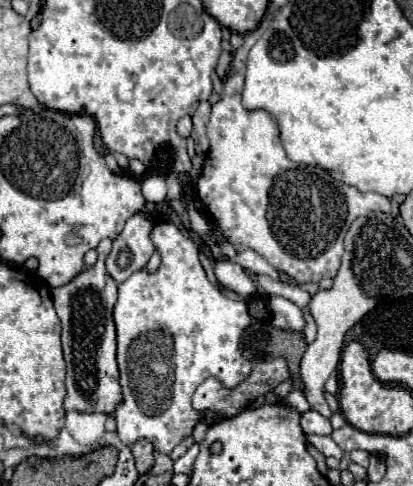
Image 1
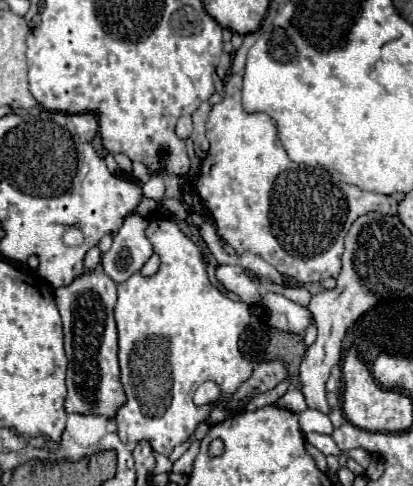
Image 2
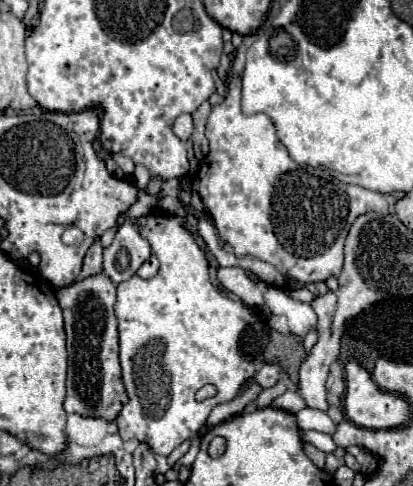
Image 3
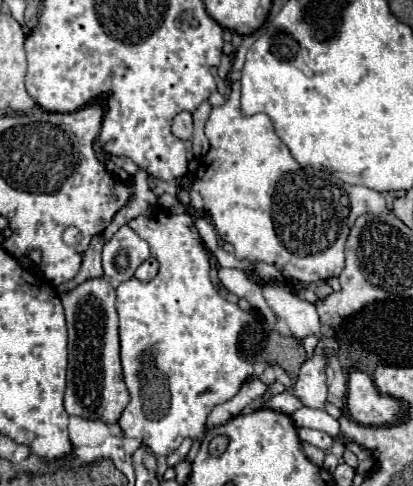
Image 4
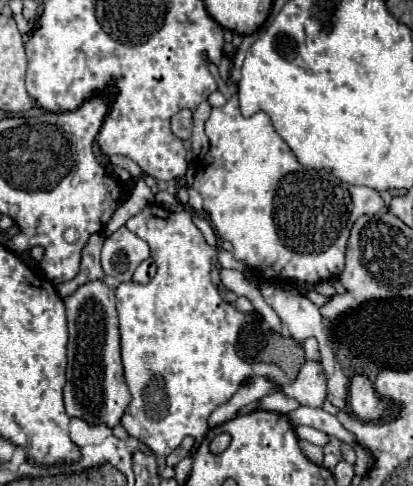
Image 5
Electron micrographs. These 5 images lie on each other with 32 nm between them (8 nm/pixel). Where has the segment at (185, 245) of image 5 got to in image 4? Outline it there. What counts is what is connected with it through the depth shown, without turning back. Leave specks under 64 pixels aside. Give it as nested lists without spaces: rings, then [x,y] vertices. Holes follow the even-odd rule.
[[[154,208],[154,210],[146,210],[144,214],[132,218],[132,220],[128,222],[128,226],[130,226],[138,236],[142,236],[142,238],[150,244],[150,252],[152,252],[152,256],[158,260],[158,266],[160,266],[160,268],[158,268],[158,274],[156,274],[150,282],[138,282],[136,278],[132,278],[132,280],[128,280],[128,282],[122,282],[122,284],[116,288],[116,312],[118,312],[118,316],[120,316],[120,348],[122,348],[120,356],[122,356],[122,368],[124,368],[124,382],[126,382],[126,386],[128,386],[130,398],[132,398],[130,404],[124,408],[124,412],[122,412],[118,424],[122,426],[122,430],[124,430],[124,434],[126,434],[128,438],[138,438],[138,440],[140,440],[142,444],[146,444],[156,456],[168,456],[170,452],[174,452],[174,450],[182,444],[184,438],[202,440],[204,434],[206,434],[206,418],[208,418],[208,414],[212,412],[212,408],[218,406],[218,404],[222,404],[222,402],[228,402],[228,400],[240,390],[240,386],[242,386],[248,378],[252,378],[252,374],[254,374],[252,364],[250,364],[250,362],[244,362],[244,360],[238,356],[238,348],[236,348],[236,344],[238,344],[238,334],[240,334],[242,326],[248,322],[248,316],[250,316],[250,314],[244,312],[244,310],[240,310],[238,304],[232,304],[232,302],[228,302],[226,298],[222,298],[222,296],[218,294],[218,290],[212,286],[212,282],[210,282],[210,256],[208,256],[208,252],[206,252],[206,248],[204,248],[204,242],[202,242],[198,230],[196,230],[194,224],[192,224],[192,218],[190,218],[188,212],[184,212],[184,214],[168,214],[168,212],[164,212],[164,210]]]

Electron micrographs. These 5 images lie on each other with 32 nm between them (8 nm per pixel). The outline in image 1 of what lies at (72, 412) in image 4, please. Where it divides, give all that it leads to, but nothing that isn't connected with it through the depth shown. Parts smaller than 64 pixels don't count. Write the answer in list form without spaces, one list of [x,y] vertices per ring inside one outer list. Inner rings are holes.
[[[104,238],[98,244],[96,266],[80,272],[70,284],[52,290],[54,308],[62,320],[62,348],[64,348],[64,360],[66,360],[66,392],[68,392],[64,398],[66,410],[114,414],[114,410],[122,402],[122,386],[118,382],[118,364],[116,364],[116,328],[114,328],[114,318],[112,318],[118,284],[112,280],[112,276],[108,276],[108,272],[104,268],[104,260],[106,260],[110,248],[112,248],[112,240]]]

